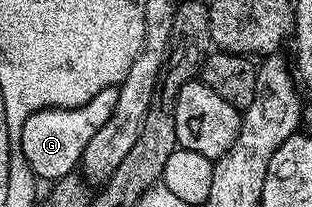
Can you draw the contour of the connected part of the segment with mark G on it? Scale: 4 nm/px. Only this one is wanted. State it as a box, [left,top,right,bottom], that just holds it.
[21,85,118,183]

